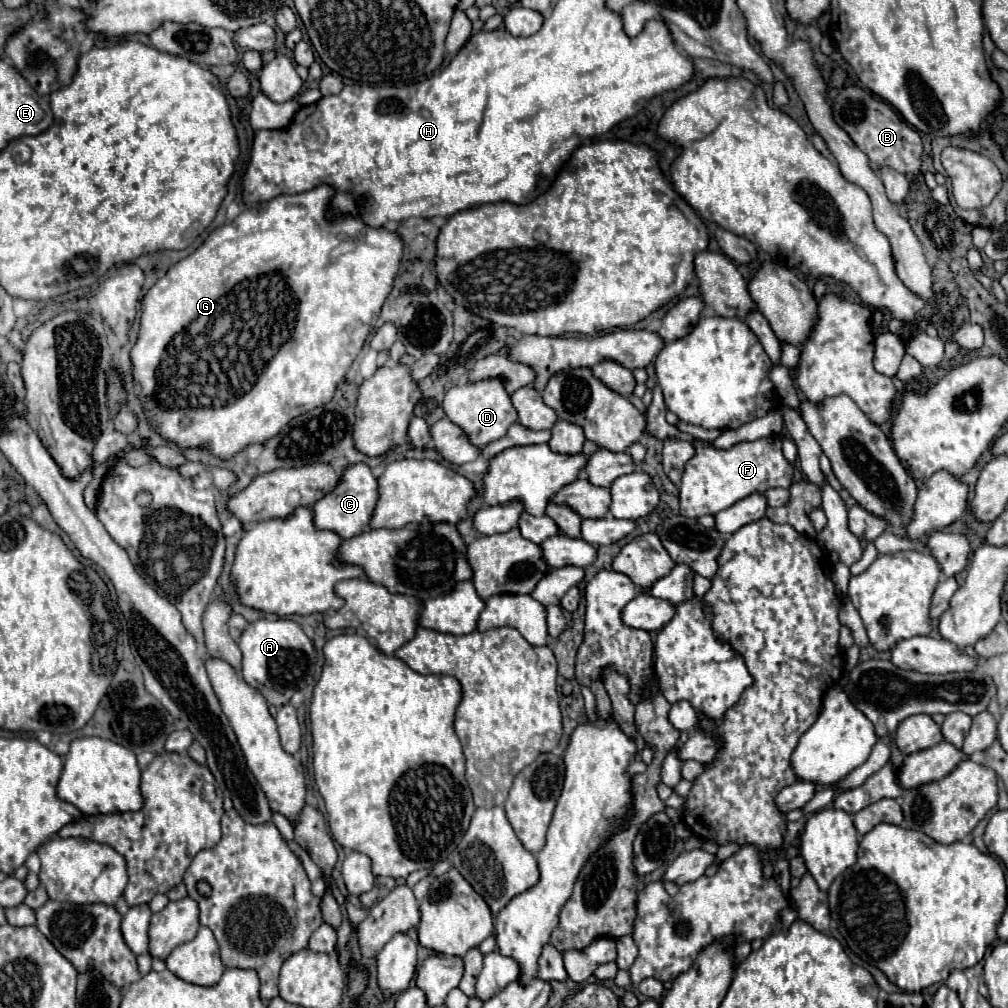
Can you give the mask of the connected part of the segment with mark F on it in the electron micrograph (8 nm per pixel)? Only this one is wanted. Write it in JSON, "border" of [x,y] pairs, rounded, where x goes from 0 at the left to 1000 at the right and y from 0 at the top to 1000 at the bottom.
{"border":[[[774,433],[752,435],[746,438],[732,438],[726,444],[708,444],[704,438],[690,437],[690,450],[681,458],[675,480],[675,510],[692,514],[710,510],[728,498],[762,484],[782,484],[786,480],[788,462],[778,454]]]}

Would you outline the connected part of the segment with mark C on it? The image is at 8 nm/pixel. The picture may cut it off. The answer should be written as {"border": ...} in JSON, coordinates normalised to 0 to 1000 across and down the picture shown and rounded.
{"border":[[[351,460],[345,462],[333,480],[333,484],[325,490],[321,490],[313,500],[310,500],[312,508],[312,522],[315,526],[329,526],[337,534],[347,534],[365,524],[365,516],[371,508],[371,500],[375,496],[375,482],[373,474],[369,472],[367,464],[363,460]]]}

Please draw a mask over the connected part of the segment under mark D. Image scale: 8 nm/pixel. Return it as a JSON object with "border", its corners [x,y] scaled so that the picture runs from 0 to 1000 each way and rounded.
{"border":[[[494,375],[446,385],[446,389],[442,389],[440,393],[440,409],[446,419],[460,427],[460,431],[472,444],[478,444],[484,438],[498,435],[504,423],[512,419],[512,409],[510,403],[506,401],[506,393],[502,391],[498,377]]]}

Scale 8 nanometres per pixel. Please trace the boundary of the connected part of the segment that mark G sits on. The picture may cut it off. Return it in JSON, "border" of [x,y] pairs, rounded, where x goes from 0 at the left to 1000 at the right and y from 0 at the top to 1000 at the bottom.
{"border":[[[315,185],[315,187],[308,188],[308,190],[300,190],[300,192],[292,192],[292,194],[274,194],[274,196],[270,196],[270,198],[266,198],[264,202],[244,206],[230,222],[222,222],[222,224],[214,226],[214,228],[204,236],[204,240],[202,240],[196,248],[192,248],[188,254],[185,254],[183,258],[179,258],[177,262],[173,262],[173,264],[143,292],[143,296],[141,296],[141,312],[139,312],[139,327],[137,327],[135,341],[133,341],[131,347],[129,347],[129,359],[131,359],[131,373],[133,373],[133,379],[139,383],[137,397],[141,399],[145,417],[147,417],[149,425],[155,427],[163,437],[173,438],[173,440],[179,442],[179,444],[194,444],[194,442],[198,442],[198,444],[208,446],[208,448],[210,448],[214,454],[218,454],[218,456],[228,456],[228,454],[232,454],[236,448],[240,448],[244,442],[248,442],[248,440],[262,440],[264,437],[272,435],[290,415],[300,413],[300,411],[304,411],[304,409],[308,409],[308,407],[312,407],[312,405],[315,405],[315,403],[319,403],[319,401],[323,401],[323,399],[329,397],[335,379],[341,377],[341,373],[343,373],[347,361],[349,361],[351,355],[355,353],[355,349],[357,349],[357,345],[359,345],[363,333],[367,331],[367,327],[371,325],[371,321],[373,321],[373,317],[375,317],[375,310],[377,310],[379,302],[381,302],[381,298],[383,298],[383,294],[385,294],[385,290],[387,290],[387,286],[389,286],[391,274],[393,274],[393,270],[395,270],[395,262],[397,262],[397,256],[399,256],[399,238],[397,238],[397,234],[395,234],[393,230],[385,230],[385,228],[381,228],[381,226],[367,226],[367,224],[363,224],[357,216],[343,214],[343,216],[335,216],[335,218],[331,218],[331,220],[323,218],[323,206],[325,206],[327,196],[329,196],[329,187],[327,187],[327,185]]]}

